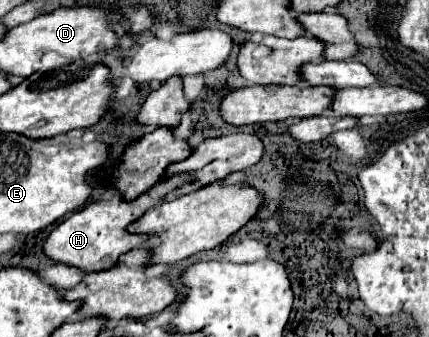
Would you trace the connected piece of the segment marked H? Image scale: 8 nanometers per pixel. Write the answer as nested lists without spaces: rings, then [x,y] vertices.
[[[174,175],[174,177],[166,177],[162,179],[156,187],[150,187],[148,191],[144,191],[144,195],[132,199],[132,201],[124,201],[120,195],[102,201],[102,203],[90,203],[84,209],[68,215],[66,219],[60,221],[60,225],[48,235],[46,243],[44,243],[44,255],[52,261],[76,267],[84,273],[90,271],[102,271],[102,269],[110,269],[114,267],[114,263],[118,261],[118,255],[128,253],[134,247],[144,245],[150,237],[148,235],[130,235],[126,231],[126,227],[138,219],[142,213],[146,213],[148,209],[152,209],[160,197],[164,197],[166,193],[170,193],[174,187],[182,185],[186,181],[184,175]]]

